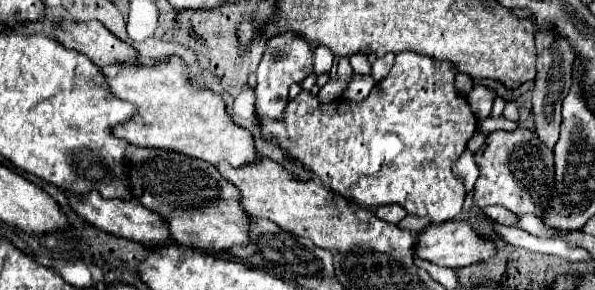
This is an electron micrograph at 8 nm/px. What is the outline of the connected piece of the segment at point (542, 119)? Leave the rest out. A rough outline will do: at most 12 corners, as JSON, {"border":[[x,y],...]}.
{"border":[[537,31],[535,133],[559,139],[575,55],[561,35]]}

